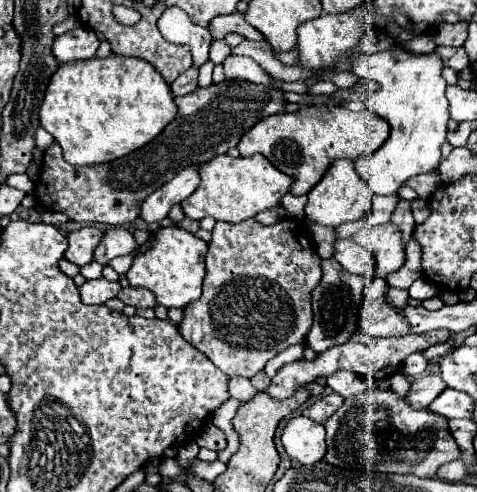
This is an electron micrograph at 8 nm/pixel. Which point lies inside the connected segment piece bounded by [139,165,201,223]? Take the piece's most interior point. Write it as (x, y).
(156, 206)

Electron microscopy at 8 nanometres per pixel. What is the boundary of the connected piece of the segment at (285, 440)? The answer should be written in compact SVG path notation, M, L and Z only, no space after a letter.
M303 415L287 421L281 443L291 459L301 465L313 465L325 455L325 429Z

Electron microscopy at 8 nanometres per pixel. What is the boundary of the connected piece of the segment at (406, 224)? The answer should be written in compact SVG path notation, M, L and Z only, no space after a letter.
M401 199L399 205L397 205L395 211L393 211L391 221L393 221L395 225L399 225L399 229L403 229L403 231L401 231L401 233L403 233L403 241L409 241L409 237L411 237L411 233L413 233L413 227L415 227L415 219L413 219L413 213L411 213L411 201Z

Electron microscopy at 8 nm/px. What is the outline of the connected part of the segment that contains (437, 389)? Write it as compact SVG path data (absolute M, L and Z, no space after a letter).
M427 375L427 377L419 377L411 389L409 389L409 395L407 395L407 401L413 409L425 409L429 407L429 403L439 395L443 393L445 389L445 383L439 375Z

